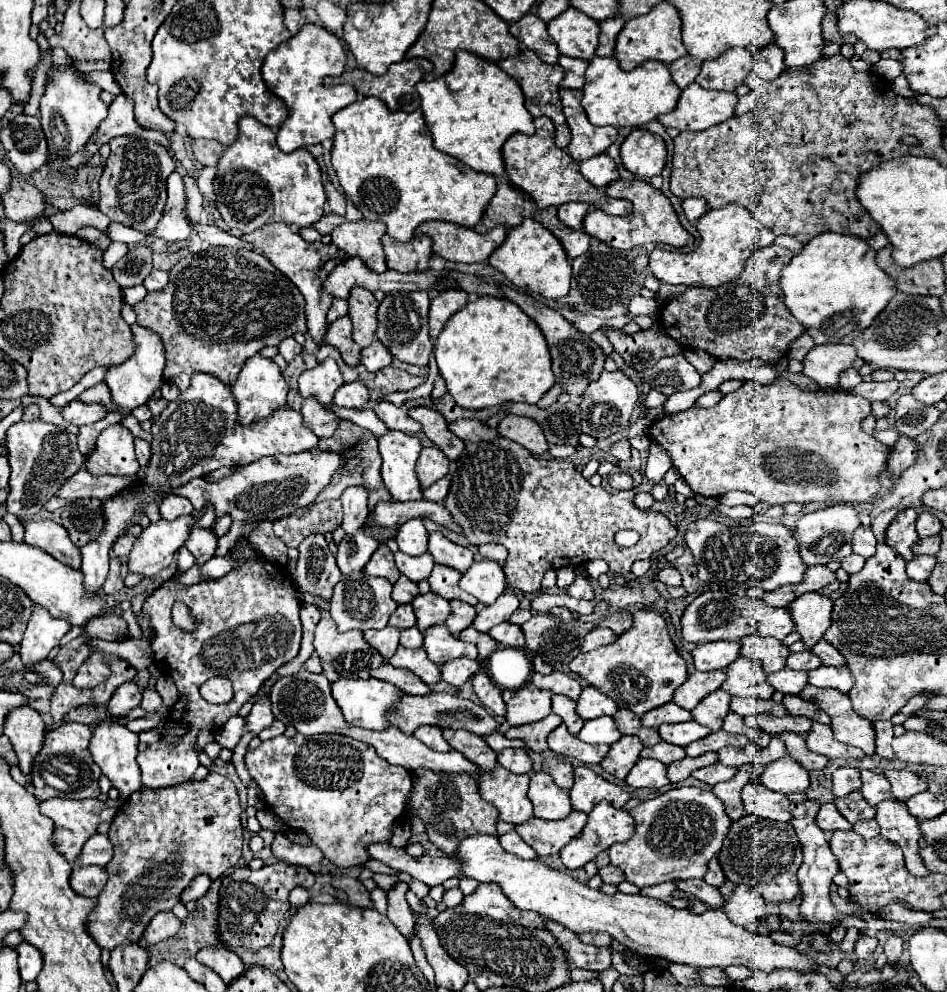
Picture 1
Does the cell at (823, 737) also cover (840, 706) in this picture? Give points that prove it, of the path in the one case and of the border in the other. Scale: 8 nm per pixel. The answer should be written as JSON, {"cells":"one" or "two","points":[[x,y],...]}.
{"cells":"two","points":[[830,724],[835,740],[838,740],[843,744],[850,744],[851,746],[856,746],[857,748],[860,748],[866,755]]}

